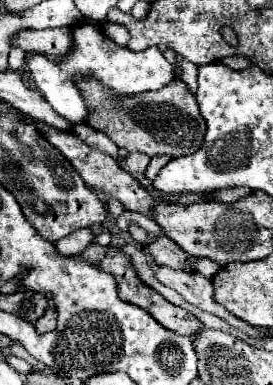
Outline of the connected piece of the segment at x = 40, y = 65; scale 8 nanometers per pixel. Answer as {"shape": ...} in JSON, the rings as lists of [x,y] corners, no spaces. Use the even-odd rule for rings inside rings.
{"shape":[[[84,22],[72,28],[72,48],[62,60],[52,62],[44,54],[32,54],[28,58],[26,66],[28,66],[28,72],[32,74],[36,88],[42,92],[42,96],[48,100],[48,104],[60,116],[64,116],[66,120],[70,120],[74,124],[82,124],[90,114],[88,104],[84,102],[82,94],[74,86],[76,72],[94,74],[104,86],[112,88],[114,92],[118,92],[122,96],[130,96],[130,94],[138,94],[138,92],[146,92],[146,90],[160,90],[174,80],[174,66],[162,56],[162,52],[156,46],[146,48],[142,52],[132,52],[130,48],[122,48],[122,46],[114,44],[106,36],[104,30],[100,30],[92,24],[84,24]]]}

